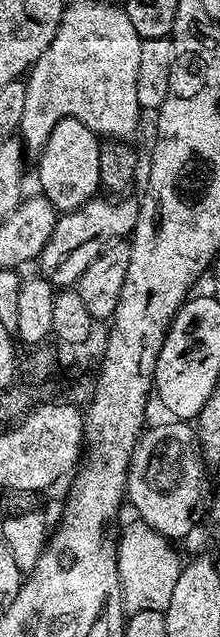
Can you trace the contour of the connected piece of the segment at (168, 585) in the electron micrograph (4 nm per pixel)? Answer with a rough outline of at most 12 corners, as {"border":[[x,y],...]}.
{"border":[[142,522],[118,537],[128,613],[166,613],[181,567],[172,541]]}

